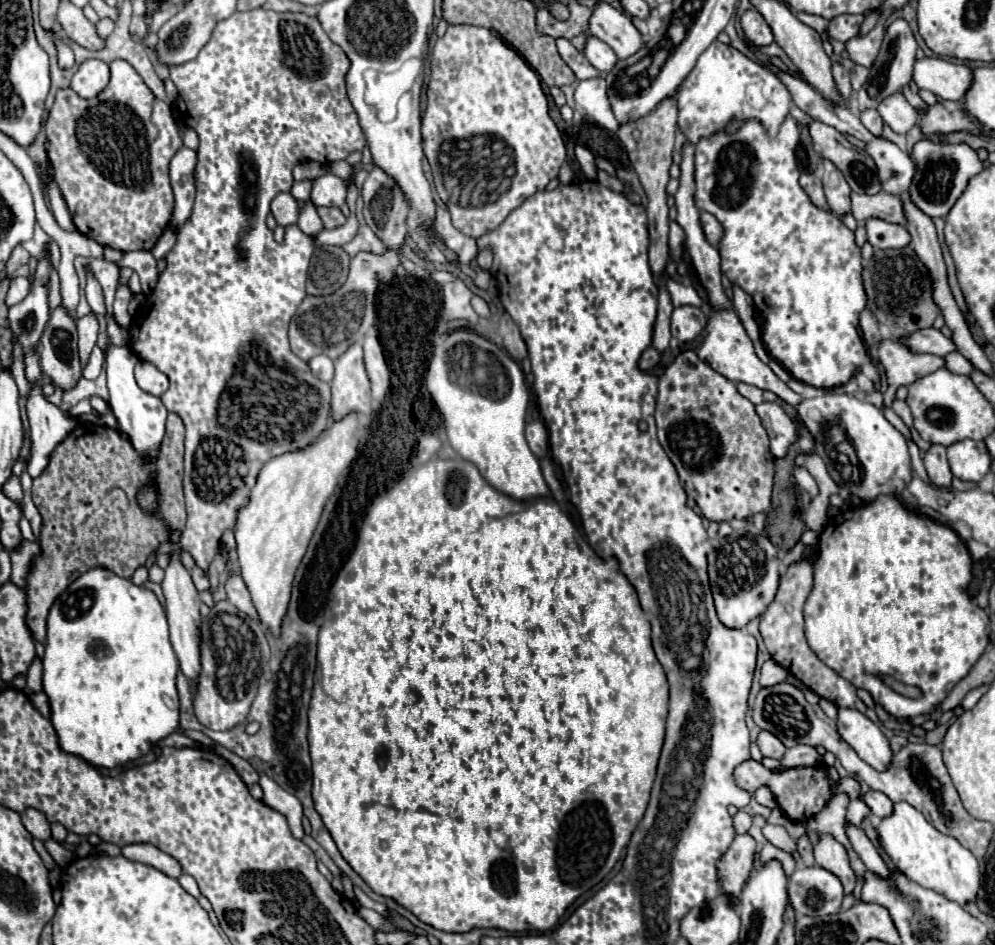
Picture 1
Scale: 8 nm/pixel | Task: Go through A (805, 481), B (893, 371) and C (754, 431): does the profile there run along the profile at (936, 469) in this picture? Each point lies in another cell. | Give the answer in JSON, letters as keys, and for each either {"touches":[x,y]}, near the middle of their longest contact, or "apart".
{"A":"apart","B":"apart","C":"apart"}

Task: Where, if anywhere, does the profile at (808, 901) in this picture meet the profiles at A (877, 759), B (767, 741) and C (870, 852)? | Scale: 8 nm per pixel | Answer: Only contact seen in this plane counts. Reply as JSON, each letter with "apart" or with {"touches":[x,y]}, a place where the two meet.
{"A":"apart","B":"apart","C":"apart"}

